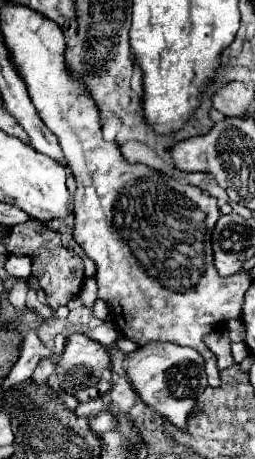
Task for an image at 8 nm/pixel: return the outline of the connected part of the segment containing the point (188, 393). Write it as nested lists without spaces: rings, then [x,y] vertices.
[[[149,342],[127,354],[123,360],[123,370],[127,372],[129,384],[143,400],[143,404],[181,430],[187,426],[187,414],[191,412],[197,396],[201,396],[201,392],[207,388],[203,366],[205,364],[199,352],[171,342]]]

